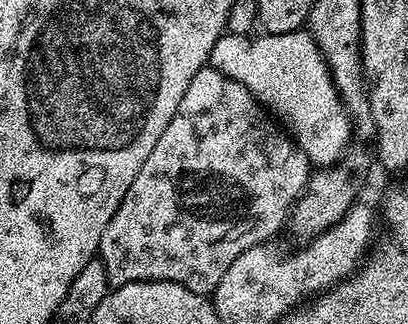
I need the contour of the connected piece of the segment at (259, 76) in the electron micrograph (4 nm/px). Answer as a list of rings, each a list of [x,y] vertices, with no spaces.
[[[298,29],[296,31],[277,33],[252,33],[249,35],[232,35],[225,33],[215,42],[211,50],[210,66],[215,67],[225,77],[245,85],[256,101],[289,132],[295,144],[307,154],[308,159],[316,168],[329,167],[339,162],[348,150],[353,124],[351,116],[347,114],[345,105],[341,101],[339,91],[327,68],[325,57],[311,36],[310,30]]]

